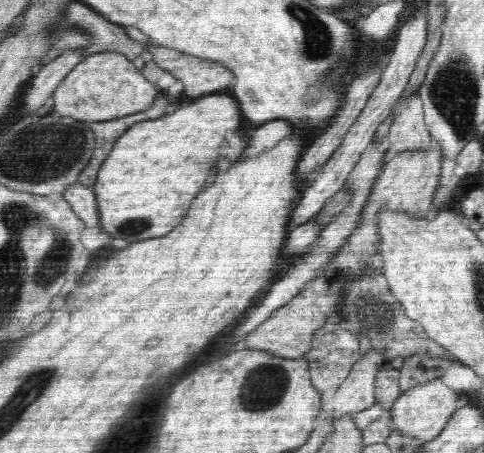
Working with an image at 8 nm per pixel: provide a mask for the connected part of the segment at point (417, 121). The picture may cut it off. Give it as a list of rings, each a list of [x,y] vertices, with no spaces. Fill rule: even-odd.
[[[418,95],[399,99],[392,112],[395,115],[387,135],[388,156],[431,147],[433,139],[426,130],[423,104]]]

